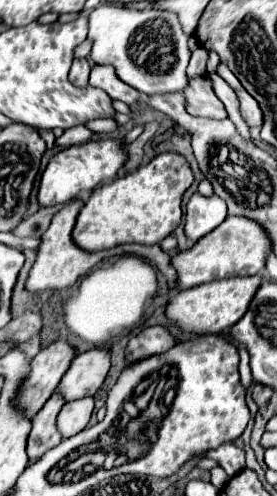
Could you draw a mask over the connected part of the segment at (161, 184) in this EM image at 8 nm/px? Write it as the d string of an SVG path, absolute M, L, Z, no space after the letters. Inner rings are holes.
M160 153L148 165L94 189L78 213L74 241L84 251L102 251L120 243L156 245L168 237L182 219L182 197L194 175L180 153Z

